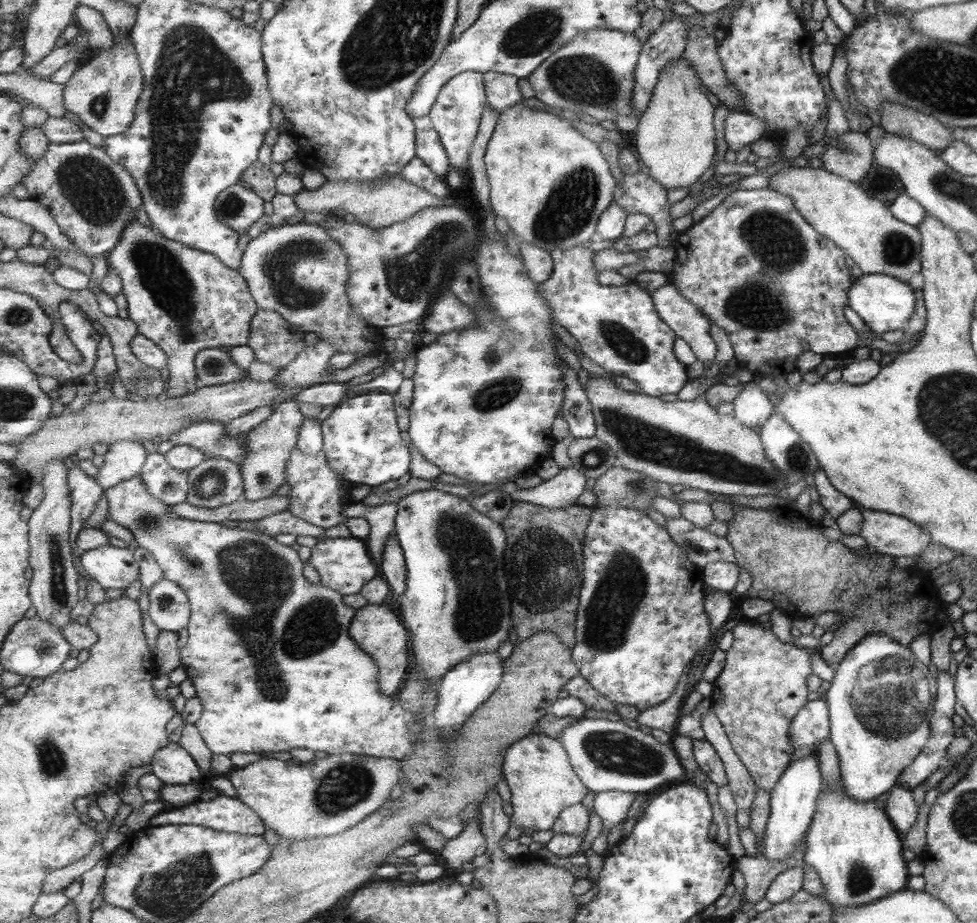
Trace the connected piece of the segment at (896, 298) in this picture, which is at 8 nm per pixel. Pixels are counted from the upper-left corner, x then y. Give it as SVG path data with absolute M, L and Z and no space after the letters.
M861 275L856 279L855 284L850 286L848 307L857 314L868 329L880 335L888 330L899 330L899 328L905 327L905 322L909 320L909 316L915 310L915 294L913 294L911 285L908 282L903 282L891 275Z

